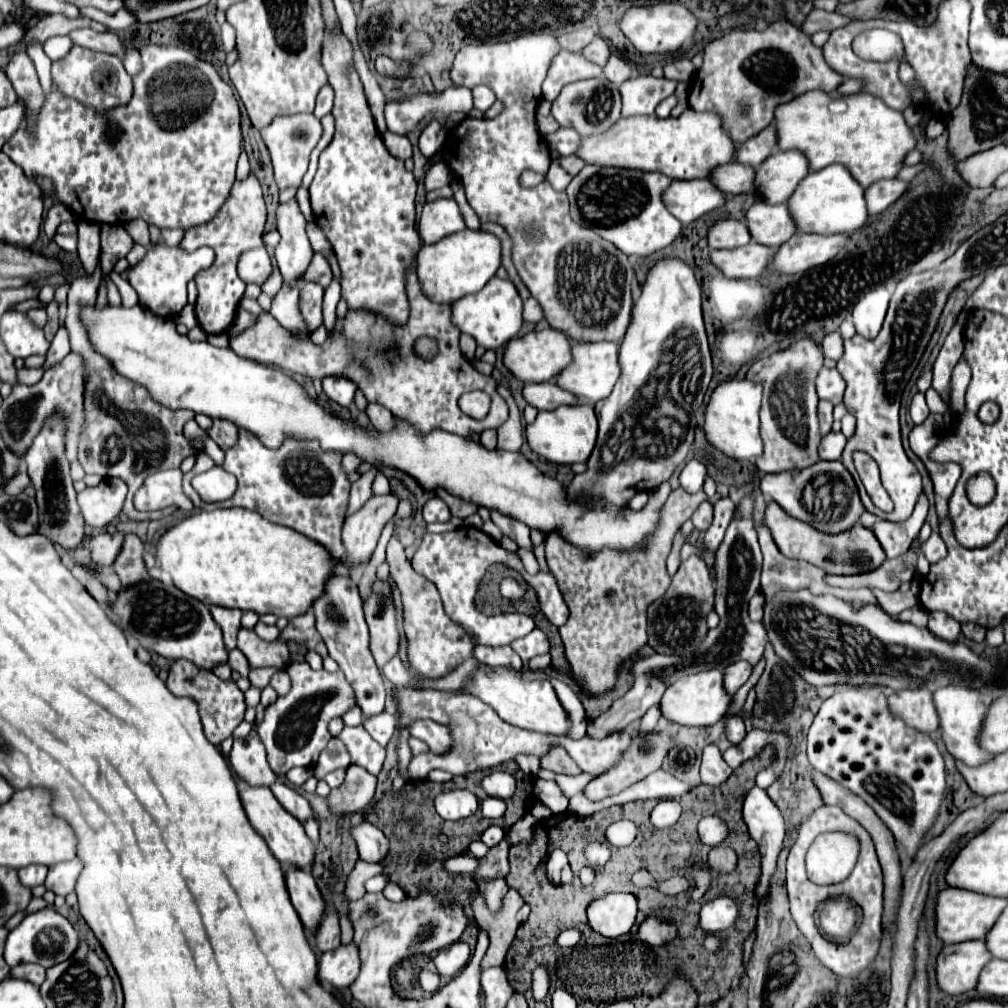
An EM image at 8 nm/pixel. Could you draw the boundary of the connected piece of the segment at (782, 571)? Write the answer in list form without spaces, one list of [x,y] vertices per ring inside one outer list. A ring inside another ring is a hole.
[[[758,525],[756,531],[758,531],[758,541],[760,547],[762,547],[762,555],[764,555],[762,593],[766,597],[772,597],[782,587],[790,587],[790,589],[810,587],[812,593],[818,593],[818,595],[830,593],[832,595],[834,587],[826,585],[826,581],[824,581],[826,573],[822,573],[818,567],[814,567],[806,561],[784,557],[778,551],[776,543],[772,541],[772,535],[770,535],[766,525]]]

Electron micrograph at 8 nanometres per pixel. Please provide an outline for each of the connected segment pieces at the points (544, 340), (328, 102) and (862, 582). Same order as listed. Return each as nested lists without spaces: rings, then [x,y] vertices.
[[[538,329],[532,333],[526,333],[522,337],[510,339],[506,349],[504,349],[504,365],[510,369],[510,373],[524,381],[524,383],[544,383],[544,381],[554,381],[556,375],[572,361],[570,353],[570,341],[564,333],[556,329]]]
[[[324,85],[318,93],[318,99],[316,99],[316,109],[314,109],[314,115],[316,117],[324,117],[332,111],[332,103],[334,103],[334,89],[330,85]]]
[[[906,551],[902,557],[896,559],[886,559],[878,569],[870,573],[860,573],[860,575],[848,575],[848,577],[836,577],[828,575],[826,581],[830,585],[838,587],[878,587],[882,591],[896,591],[902,583],[912,581],[916,573],[916,563],[918,555],[914,551]]]

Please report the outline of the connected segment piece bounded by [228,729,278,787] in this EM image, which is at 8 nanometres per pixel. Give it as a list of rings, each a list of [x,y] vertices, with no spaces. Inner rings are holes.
[[[256,729],[250,731],[248,739],[234,739],[228,761],[234,773],[250,787],[270,787],[278,779],[266,761],[266,751]]]

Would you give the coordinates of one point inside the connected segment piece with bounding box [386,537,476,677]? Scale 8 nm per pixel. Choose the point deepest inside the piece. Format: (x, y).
(436, 645)

